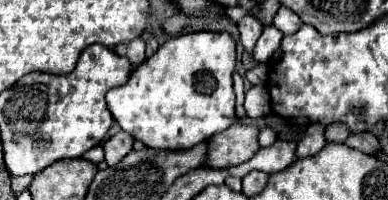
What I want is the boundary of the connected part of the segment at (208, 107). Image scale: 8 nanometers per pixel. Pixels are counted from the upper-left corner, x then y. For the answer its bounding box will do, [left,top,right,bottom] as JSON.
[106,33,236,151]

